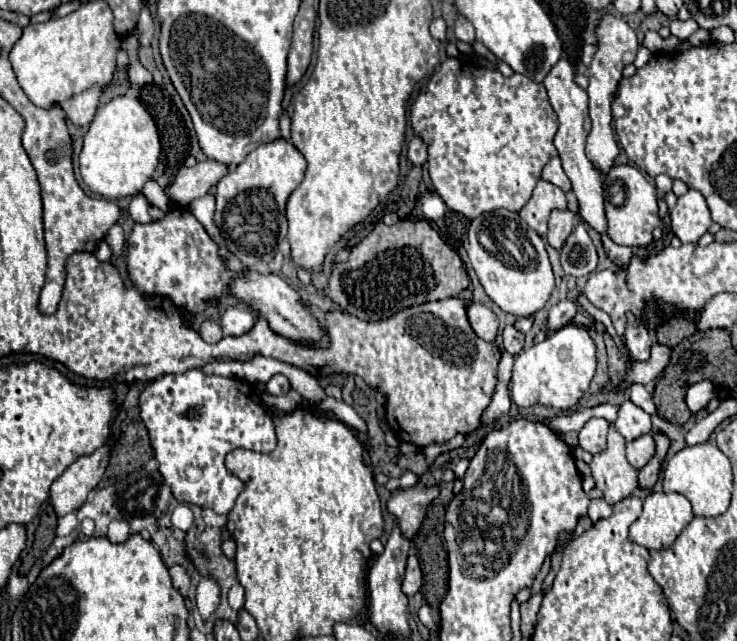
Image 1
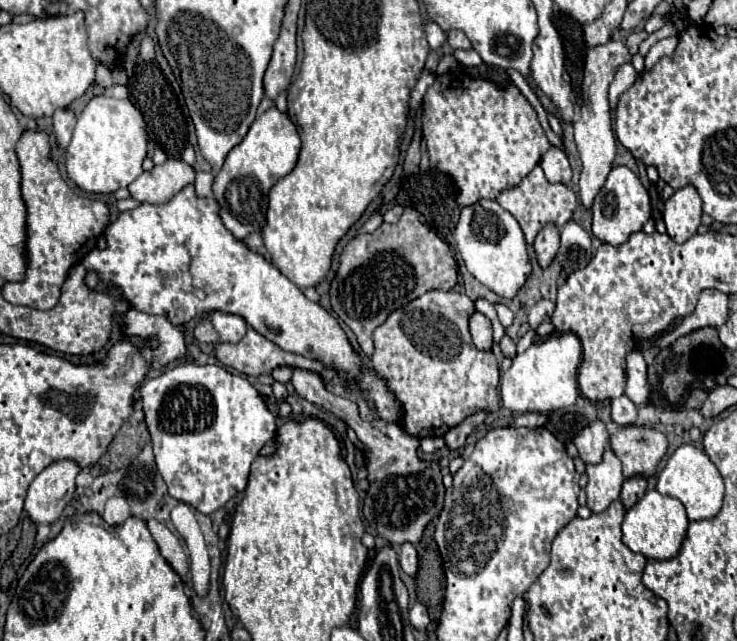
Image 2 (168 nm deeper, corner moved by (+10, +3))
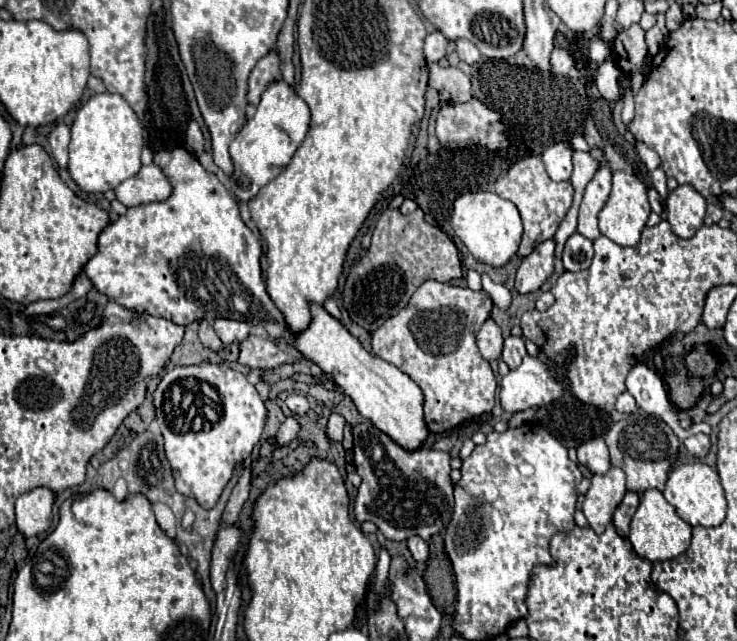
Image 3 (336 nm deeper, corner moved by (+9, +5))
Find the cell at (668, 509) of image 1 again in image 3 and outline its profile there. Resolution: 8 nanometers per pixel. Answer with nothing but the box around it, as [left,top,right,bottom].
[629,489,691,561]

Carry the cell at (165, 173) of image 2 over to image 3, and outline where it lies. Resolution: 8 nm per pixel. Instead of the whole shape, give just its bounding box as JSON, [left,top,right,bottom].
[115,163,171,207]

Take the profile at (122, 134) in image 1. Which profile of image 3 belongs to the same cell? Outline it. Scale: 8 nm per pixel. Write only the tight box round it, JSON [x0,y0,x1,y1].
[69,93,145,193]

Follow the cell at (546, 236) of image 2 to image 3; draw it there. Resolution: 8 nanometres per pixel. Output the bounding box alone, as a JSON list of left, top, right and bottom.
[515,239,555,295]

